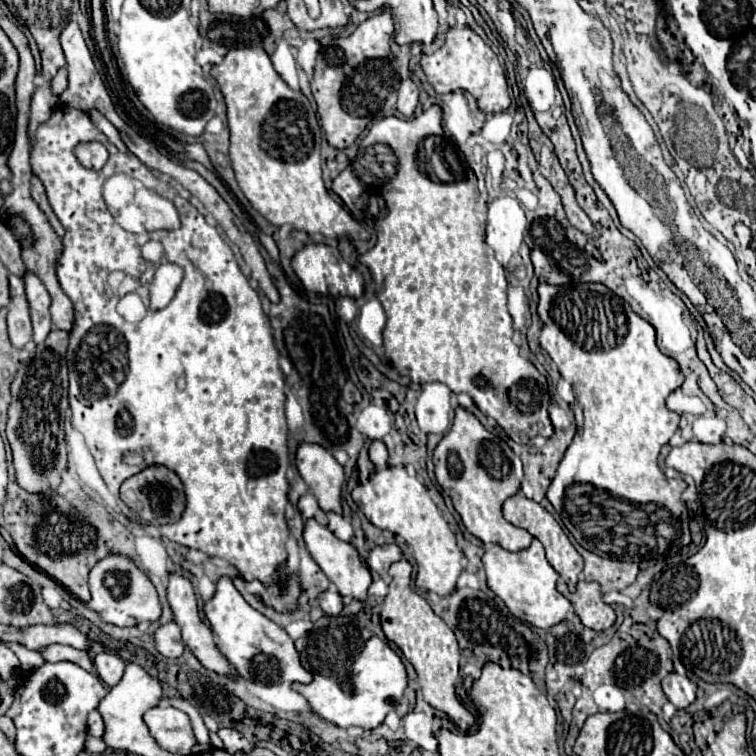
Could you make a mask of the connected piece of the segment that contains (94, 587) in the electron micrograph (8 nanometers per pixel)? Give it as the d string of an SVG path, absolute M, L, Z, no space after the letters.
M108 556L90 570L90 592L92 600L86 606L90 606L90 610L94 610L104 622L120 628L136 626L140 622L156 622L162 614L154 584L132 560L124 556Z

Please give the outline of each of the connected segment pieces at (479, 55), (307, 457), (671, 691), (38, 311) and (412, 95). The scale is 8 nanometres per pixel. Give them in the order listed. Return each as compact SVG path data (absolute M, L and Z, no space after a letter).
M450 28L446 32L446 42L442 44L442 48L432 54L422 54L420 64L424 74L428 76L428 82L438 94L466 90L476 98L480 110L484 112L502 112L510 106L506 72L492 48L472 28Z
M302 444L296 454L296 468L298 468L300 476L304 478L304 482L308 484L308 488L312 490L312 494L316 496L320 508L324 512L342 514L340 494L342 494L342 486L344 486L344 468L334 460L334 456L318 444Z
M670 672L662 680L662 688L664 688L668 700L676 708L686 708L696 698L696 684L688 676L682 676L682 674L676 674L676 672Z
M26 274L26 296L30 304L30 316L34 326L34 342L42 344L52 330L50 320L50 294L38 276Z
M404 80L398 88L398 110L410 118L418 104L418 86L412 80Z

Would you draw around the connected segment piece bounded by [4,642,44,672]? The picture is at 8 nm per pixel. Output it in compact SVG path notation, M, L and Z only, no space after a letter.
M4 642L4 644L6 644L12 652L16 652L22 670L26 670L26 672L34 672L38 666L44 664L44 658L40 656L40 652L26 650L26 648L24 648L22 644L18 644L18 642Z

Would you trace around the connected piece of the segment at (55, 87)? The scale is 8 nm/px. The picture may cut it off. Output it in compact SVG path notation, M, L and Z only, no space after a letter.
M62 68L62 70L58 70L58 74L54 76L54 80L52 80L52 92L56 94L56 96L60 96L64 90L66 90L66 86L68 86L68 74L66 74L66 68Z

